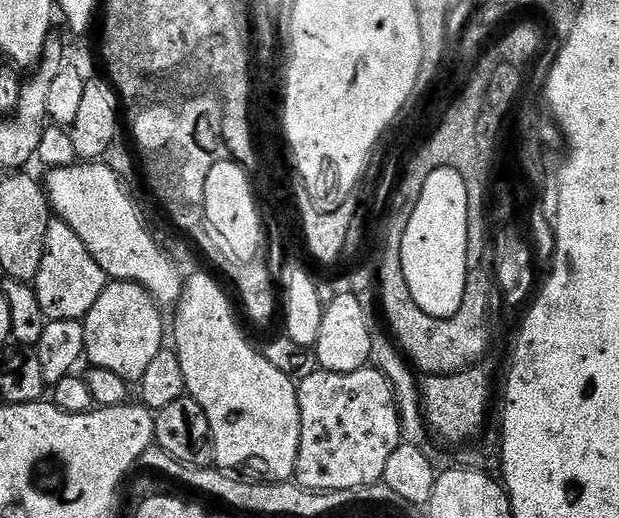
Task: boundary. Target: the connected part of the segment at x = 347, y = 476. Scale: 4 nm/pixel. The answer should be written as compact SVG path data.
M367 367L351 373L329 373L326 369L297 382L300 403L300 451L296 455L294 477L304 489L320 493L361 490L365 485L379 484L385 478L392 451L403 444L394 388L376 368Z

